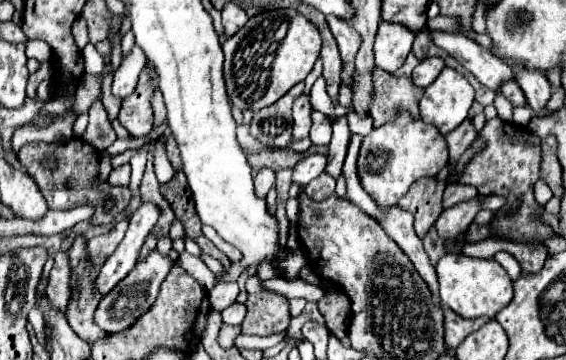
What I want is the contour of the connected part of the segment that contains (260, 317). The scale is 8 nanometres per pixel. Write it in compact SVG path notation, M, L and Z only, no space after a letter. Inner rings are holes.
M258 273L248 277L246 291L248 291L248 299L244 303L246 305L246 319L242 321L242 333L246 333L246 335L272 335L274 331L282 331L288 327L290 303L284 295L278 295L274 291L266 291L262 287L262 279L258 277Z

